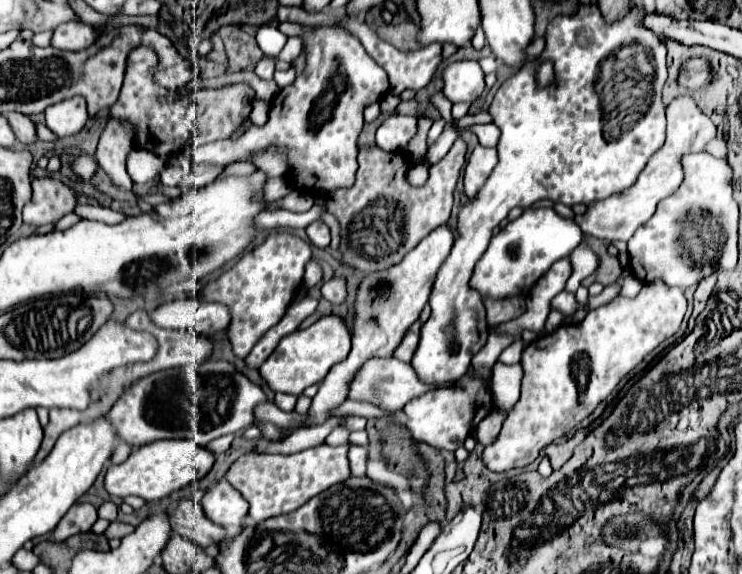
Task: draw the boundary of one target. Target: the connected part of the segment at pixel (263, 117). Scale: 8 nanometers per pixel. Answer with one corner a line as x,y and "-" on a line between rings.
255,98
255,108
253,108
249,120
251,120
255,126
263,126
263,124
269,120
269,102
263,102
263,100

